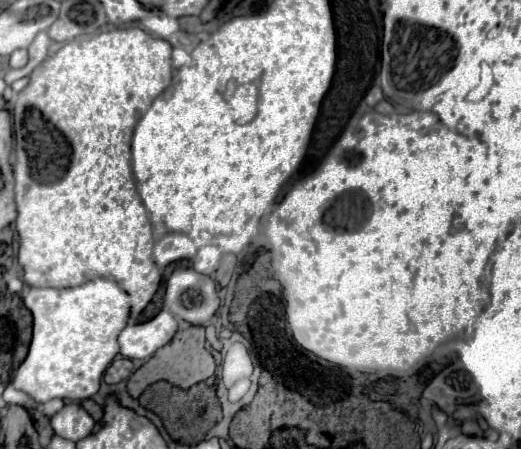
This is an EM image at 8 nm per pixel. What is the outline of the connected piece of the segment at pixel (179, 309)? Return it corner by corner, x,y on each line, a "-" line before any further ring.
192,268
176,270
166,282
164,308
174,316
194,324
206,326
220,306
216,284
210,276
198,274

